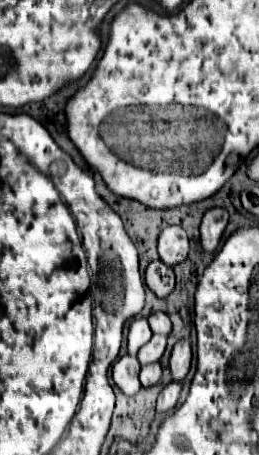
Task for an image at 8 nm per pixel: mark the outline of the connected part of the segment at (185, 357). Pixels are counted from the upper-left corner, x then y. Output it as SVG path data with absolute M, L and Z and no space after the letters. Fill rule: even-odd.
M178 340L174 350L172 350L172 356L170 356L170 372L172 372L172 378L176 382L182 382L184 376L188 374L190 358L192 358L190 342L188 340Z

